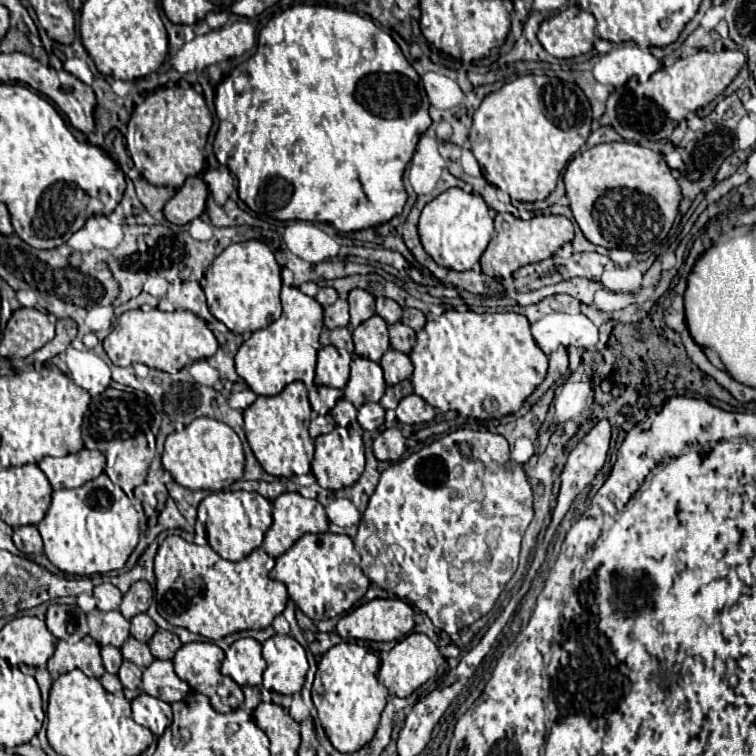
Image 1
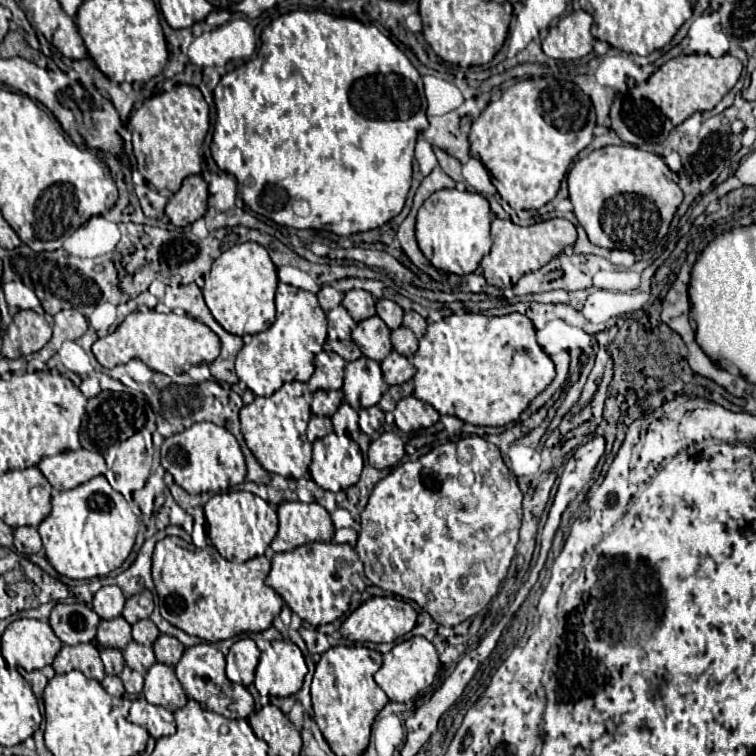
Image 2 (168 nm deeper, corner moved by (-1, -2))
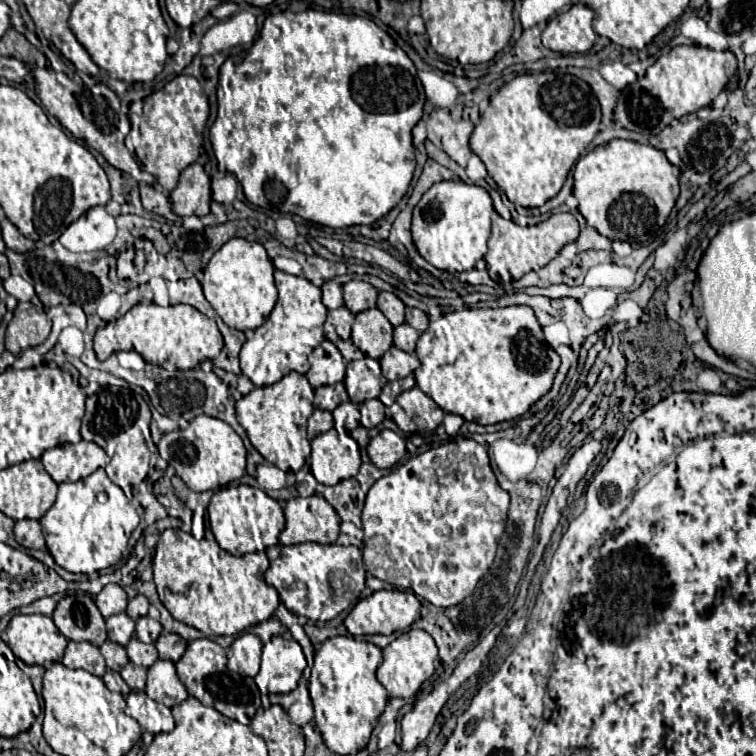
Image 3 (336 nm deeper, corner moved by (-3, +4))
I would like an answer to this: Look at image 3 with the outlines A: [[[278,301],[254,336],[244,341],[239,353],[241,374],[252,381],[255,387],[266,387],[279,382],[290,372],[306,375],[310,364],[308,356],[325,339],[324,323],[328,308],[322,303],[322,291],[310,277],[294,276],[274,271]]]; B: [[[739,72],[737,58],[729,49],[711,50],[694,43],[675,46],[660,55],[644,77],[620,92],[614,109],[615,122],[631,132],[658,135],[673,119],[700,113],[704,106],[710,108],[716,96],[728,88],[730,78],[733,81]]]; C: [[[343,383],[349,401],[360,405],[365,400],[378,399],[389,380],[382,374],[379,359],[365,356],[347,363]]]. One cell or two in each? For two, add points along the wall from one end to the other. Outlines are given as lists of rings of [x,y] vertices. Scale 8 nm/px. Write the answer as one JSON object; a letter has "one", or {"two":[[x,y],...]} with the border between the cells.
{"A":"one","B":"one","C":"one"}

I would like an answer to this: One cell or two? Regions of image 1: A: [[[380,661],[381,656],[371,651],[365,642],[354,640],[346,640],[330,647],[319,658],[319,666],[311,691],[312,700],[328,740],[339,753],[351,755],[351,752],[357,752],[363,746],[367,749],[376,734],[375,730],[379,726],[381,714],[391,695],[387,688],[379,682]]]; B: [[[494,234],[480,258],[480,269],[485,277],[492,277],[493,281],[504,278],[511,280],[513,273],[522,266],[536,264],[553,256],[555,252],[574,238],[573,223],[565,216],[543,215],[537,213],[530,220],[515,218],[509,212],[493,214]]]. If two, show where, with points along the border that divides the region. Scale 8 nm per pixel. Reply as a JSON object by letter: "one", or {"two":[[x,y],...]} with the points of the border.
{"A":"one","B":"one"}

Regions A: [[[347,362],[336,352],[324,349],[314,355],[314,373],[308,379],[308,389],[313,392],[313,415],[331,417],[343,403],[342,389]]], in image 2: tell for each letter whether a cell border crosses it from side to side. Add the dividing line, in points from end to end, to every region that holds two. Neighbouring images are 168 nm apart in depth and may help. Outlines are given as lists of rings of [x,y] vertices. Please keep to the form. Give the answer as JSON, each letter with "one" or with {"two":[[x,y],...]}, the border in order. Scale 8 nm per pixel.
{"A":{"two":[[340,389],[318,389],[313,392]]}}

